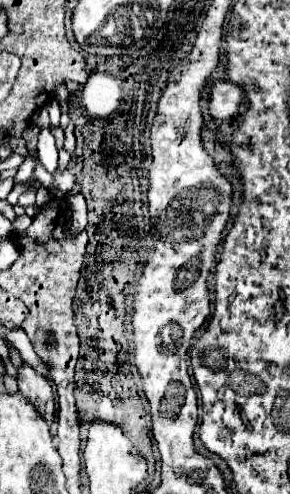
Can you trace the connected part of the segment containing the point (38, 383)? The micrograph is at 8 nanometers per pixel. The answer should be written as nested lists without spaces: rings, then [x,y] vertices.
[[[24,364],[18,370],[18,386],[24,390],[24,396],[30,398],[30,404],[42,412],[42,418],[52,424],[56,414],[56,402],[54,402],[54,388],[48,378],[40,376],[32,366]]]

